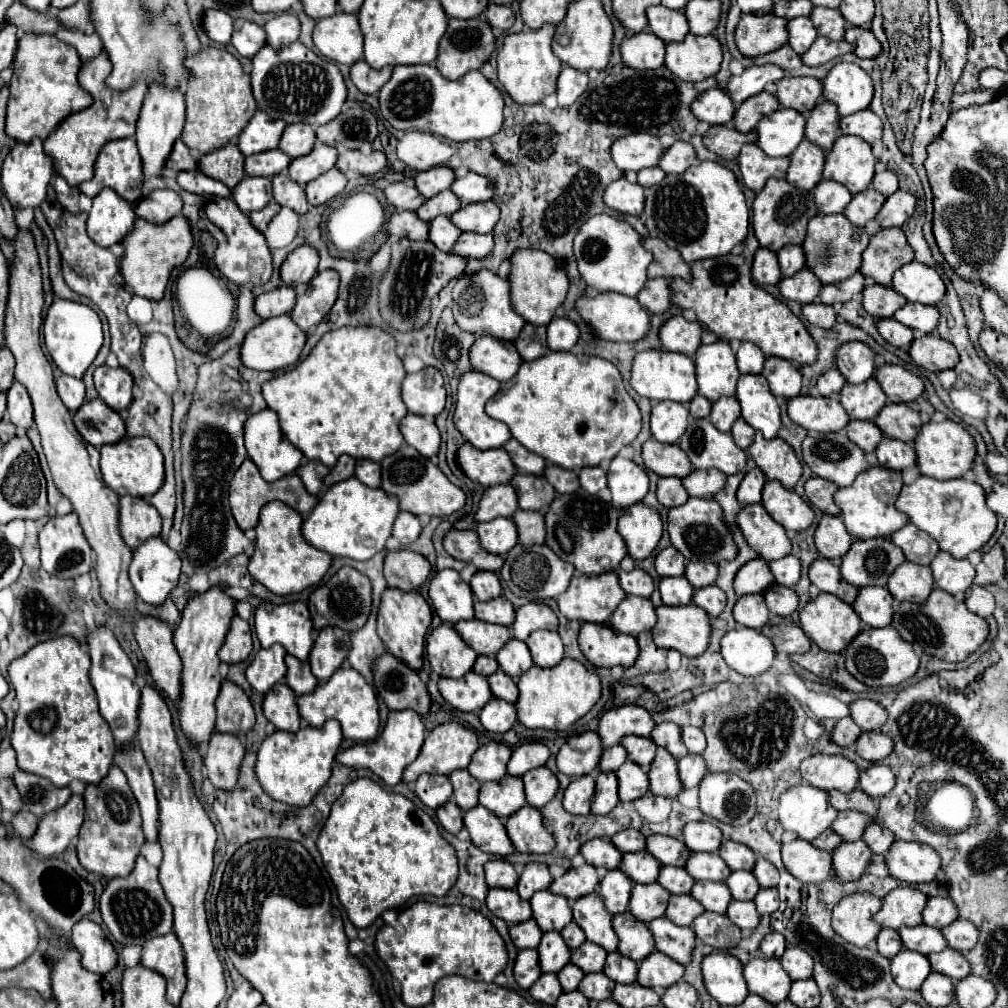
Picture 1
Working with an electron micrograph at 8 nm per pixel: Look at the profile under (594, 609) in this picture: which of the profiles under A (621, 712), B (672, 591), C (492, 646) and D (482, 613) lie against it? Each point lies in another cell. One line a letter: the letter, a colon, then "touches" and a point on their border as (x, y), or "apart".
A: apart
B: apart
C: apart
D: apart

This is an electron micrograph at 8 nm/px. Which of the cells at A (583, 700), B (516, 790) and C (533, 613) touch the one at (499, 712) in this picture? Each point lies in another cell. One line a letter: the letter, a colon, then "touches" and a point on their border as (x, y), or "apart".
A: touches (516, 711)
B: apart
C: apart

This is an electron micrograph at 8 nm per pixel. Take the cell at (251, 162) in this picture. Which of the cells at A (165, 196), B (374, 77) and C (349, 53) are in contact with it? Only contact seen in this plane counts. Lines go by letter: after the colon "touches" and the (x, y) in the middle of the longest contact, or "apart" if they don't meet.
A: apart
B: apart
C: apart

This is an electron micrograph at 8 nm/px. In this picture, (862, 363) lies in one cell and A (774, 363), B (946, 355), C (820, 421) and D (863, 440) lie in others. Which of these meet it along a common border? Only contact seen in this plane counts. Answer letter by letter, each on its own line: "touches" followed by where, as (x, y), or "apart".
A: apart
B: apart
C: apart
D: apart

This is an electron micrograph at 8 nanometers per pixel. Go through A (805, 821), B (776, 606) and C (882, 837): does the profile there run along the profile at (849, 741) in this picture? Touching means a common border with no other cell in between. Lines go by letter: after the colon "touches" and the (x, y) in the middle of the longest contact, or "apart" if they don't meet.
A: apart
B: apart
C: apart

